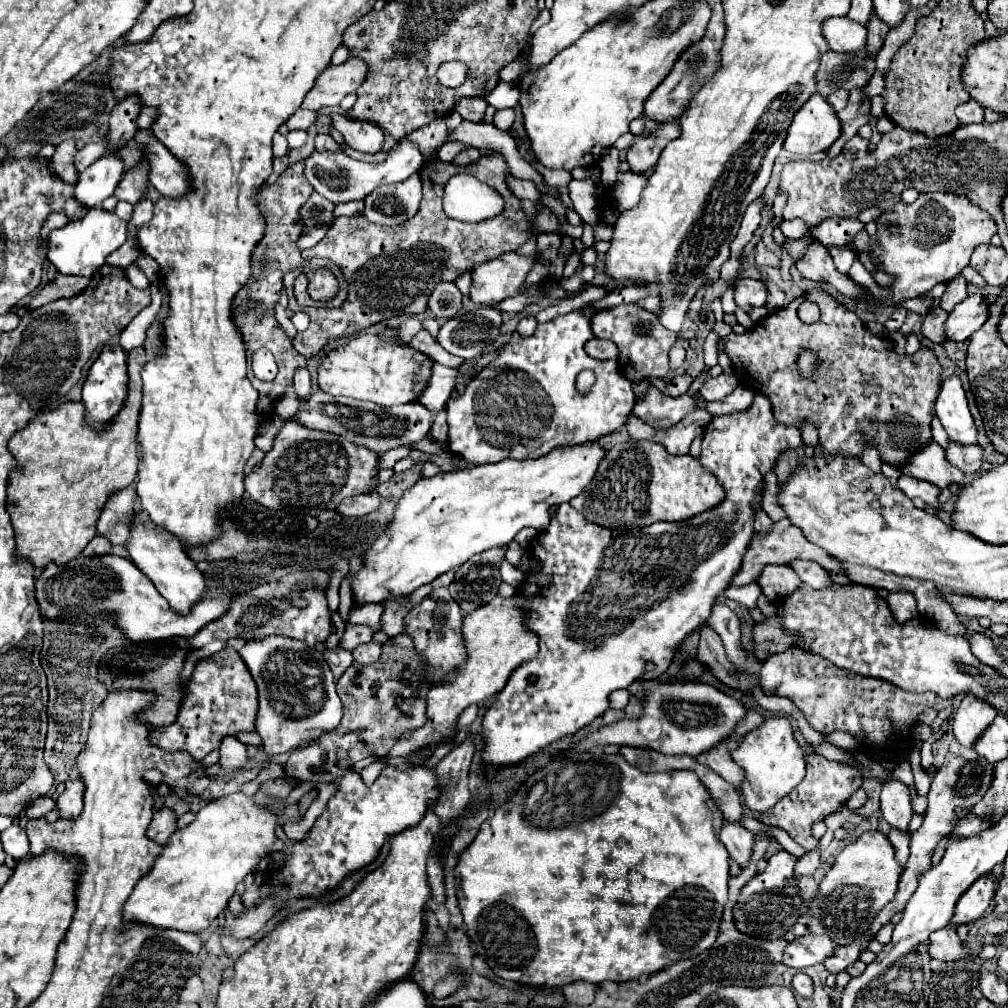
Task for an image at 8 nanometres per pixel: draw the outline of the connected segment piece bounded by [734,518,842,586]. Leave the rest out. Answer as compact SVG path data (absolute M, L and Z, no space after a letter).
M782 518L778 522L772 524L770 532L766 536L760 536L760 534L754 534L750 544L748 544L748 550L744 554L744 560L742 560L742 566L740 570L734 574L734 586L744 586L744 584L750 584L752 580L758 578L758 572L766 566L766 564L786 564L790 560L796 560L796 558L802 558L802 560L816 560L822 568L826 570L834 570L838 574L842 574L842 568L838 568L838 560L834 560L834 556L828 556L822 548L814 546L812 542L806 540L806 536L802 536L800 528L794 528L790 524L790 520Z

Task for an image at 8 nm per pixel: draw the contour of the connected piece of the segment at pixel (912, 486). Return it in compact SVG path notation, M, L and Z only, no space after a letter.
M902 474L898 478L898 484L896 484L908 498L922 498L926 504L934 506L934 508L940 508L938 504L938 488L930 482L924 482L924 480L918 480L914 476L908 476L908 474Z

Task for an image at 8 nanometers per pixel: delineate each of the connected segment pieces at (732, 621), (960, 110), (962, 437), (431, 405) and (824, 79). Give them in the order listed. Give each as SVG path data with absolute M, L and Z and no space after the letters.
M714 604L712 614L708 618L708 626L722 638L730 662L736 666L744 664L746 652L742 650L742 644L740 644L740 622L736 614L724 604Z
M970 100L970 102L956 108L956 116L964 126L974 124L974 122L984 122L984 108L978 102Z
M956 376L942 380L934 412L940 418L950 440L958 444L978 444L978 432L968 410L966 394Z
M432 364L432 376L426 386L426 392L420 394L420 404L426 406L430 412L440 412L444 408L444 402L448 400L452 388L456 386L458 370L446 368L442 364Z
M828 50L818 66L816 72L816 84L818 84L818 94L822 98L828 98L834 88L844 88L844 90L854 90L854 88L864 88L872 74L876 70L876 60L870 58L868 50L856 50L852 52L832 52Z

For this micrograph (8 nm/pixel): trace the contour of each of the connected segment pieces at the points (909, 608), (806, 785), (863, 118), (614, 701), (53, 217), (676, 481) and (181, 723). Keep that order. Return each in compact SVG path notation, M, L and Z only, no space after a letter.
M908 590L890 592L890 594L886 596L886 600L888 600L888 606L890 606L890 610L892 610L894 618L896 618L900 624L904 624L906 620L910 620L910 618L918 616L916 600L914 600L912 592L908 592Z
M804 754L804 756L806 756L804 780L786 798L782 798L774 808L770 808L768 812L762 812L758 820L766 826L776 826L776 828L786 830L790 838L798 842L802 848L814 850L818 846L818 840L812 834L812 824L824 820L828 814L838 812L840 806L862 786L862 774L858 768L850 764L830 762L818 754Z
M862 90L858 92L850 92L850 100L848 100L848 106L844 110L838 112L838 118L842 122L842 128L840 128L840 138L828 148L828 158L836 158L842 150L842 146L858 134L858 128L868 124L872 120L870 116L870 102L862 96Z
M626 689L614 691L609 698L610 708L621 710L628 704L630 693Z
M50 212L50 216L44 220L44 224L42 224L42 232L40 232L40 242L42 240L48 240L48 234L50 234L50 230L54 230L54 228L62 228L62 226L66 226L68 224L68 216L64 214L64 212Z
M628 440L628 442L616 442L606 456L602 458L594 480L586 486L582 494L578 494L574 500L570 500L572 508L584 514L590 522L598 526L606 526L612 530L630 530L630 528L644 528L654 522L680 522L688 520L692 516L698 516L706 510L716 508L726 498L726 492L722 484L712 476L700 460L692 458L690 454L684 456L672 456L666 452L664 444L652 442L652 440Z
M224 648L208 658L198 660L192 678L188 682L188 688L184 690L182 696L182 706L178 710L176 722L166 726L166 728L150 728L148 734L148 742L152 746L158 746L166 752L188 752L194 760L204 760L206 754L210 754L214 748L220 746L224 736L236 736L240 732L252 732L254 730L254 716L258 712L258 690L254 688L254 680L244 664L244 660L240 658L240 654L234 648Z

